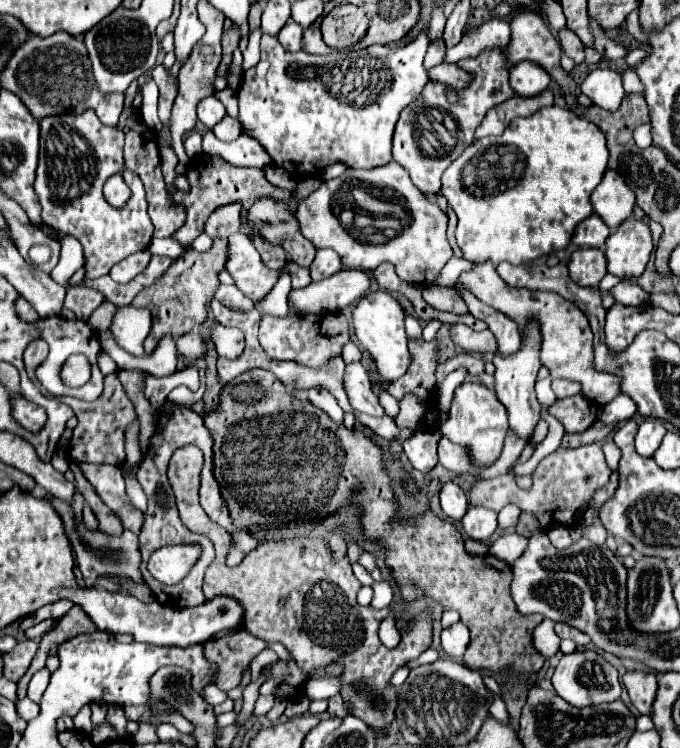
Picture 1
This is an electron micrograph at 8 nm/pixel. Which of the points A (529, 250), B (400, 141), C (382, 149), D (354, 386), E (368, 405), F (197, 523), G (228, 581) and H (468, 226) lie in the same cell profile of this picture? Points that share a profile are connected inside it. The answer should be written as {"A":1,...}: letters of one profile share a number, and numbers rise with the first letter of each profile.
{"A":1,"B":2,"C":3,"D":4,"E":4,"F":5,"G":5,"H":1}

